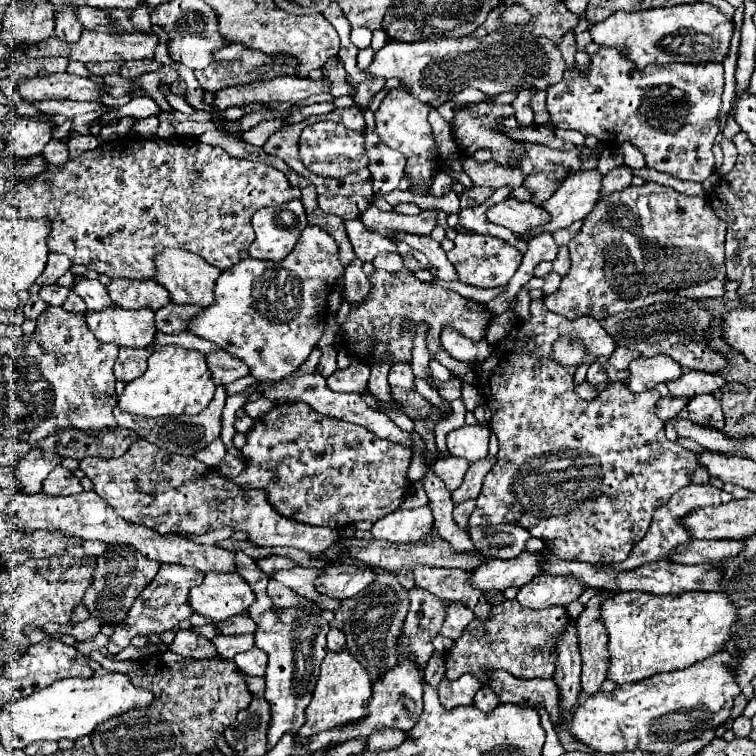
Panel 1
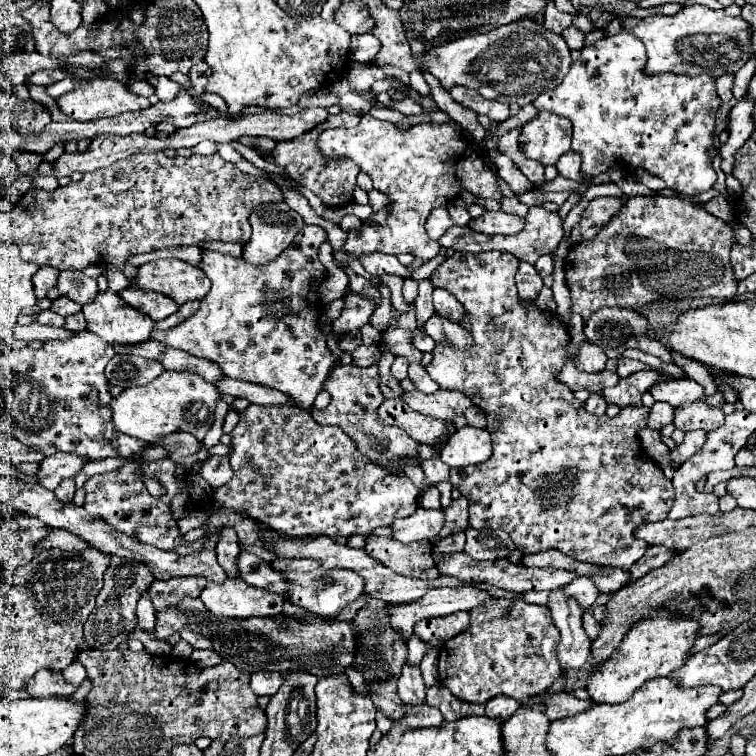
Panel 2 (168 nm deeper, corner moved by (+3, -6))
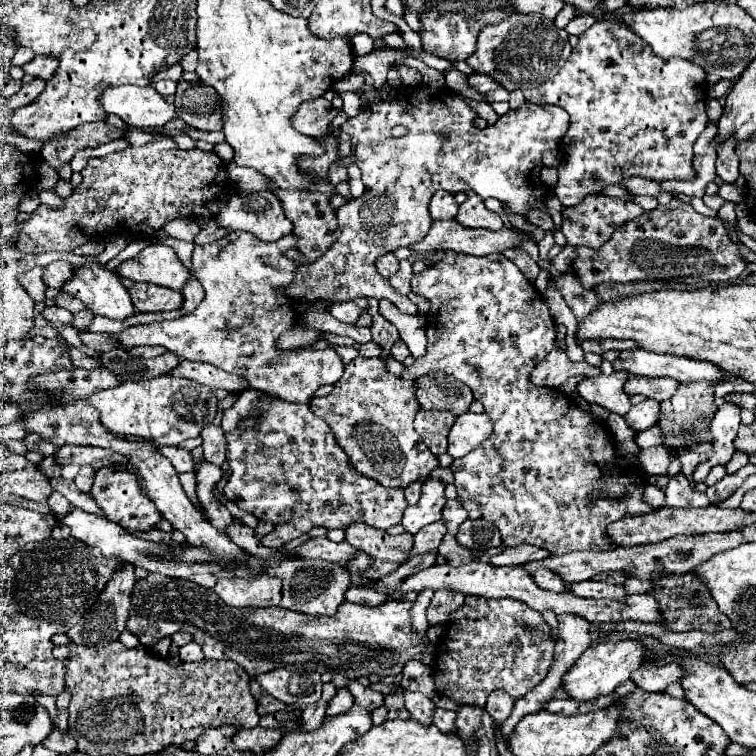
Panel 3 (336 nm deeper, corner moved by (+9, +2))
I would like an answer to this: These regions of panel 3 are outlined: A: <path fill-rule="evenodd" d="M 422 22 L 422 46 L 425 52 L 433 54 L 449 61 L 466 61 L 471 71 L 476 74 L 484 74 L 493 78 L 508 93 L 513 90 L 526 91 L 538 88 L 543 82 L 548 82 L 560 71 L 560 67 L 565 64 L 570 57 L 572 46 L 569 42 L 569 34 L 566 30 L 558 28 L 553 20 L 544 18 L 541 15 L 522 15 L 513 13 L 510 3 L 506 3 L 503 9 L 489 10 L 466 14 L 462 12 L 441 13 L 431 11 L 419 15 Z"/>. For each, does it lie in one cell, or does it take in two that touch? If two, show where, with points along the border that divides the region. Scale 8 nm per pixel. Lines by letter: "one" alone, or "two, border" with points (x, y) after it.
A: two, border (513, 14), (509, 14), (497, 22), (484, 25), (478, 31), (474, 51), (464, 60)

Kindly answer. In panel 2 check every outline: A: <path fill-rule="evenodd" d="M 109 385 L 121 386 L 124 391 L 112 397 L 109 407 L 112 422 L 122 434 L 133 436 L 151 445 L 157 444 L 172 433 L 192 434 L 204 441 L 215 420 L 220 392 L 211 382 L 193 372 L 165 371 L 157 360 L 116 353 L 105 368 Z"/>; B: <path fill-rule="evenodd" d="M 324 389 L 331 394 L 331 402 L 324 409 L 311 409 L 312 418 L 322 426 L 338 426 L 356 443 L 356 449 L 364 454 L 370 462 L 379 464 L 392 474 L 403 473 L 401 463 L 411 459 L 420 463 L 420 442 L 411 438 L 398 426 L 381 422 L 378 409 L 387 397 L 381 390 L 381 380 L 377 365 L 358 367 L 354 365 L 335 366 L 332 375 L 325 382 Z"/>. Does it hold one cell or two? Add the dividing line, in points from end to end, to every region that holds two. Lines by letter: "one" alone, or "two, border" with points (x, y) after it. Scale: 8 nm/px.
A: two, border (165, 371), (148, 383), (124, 389)
B: one

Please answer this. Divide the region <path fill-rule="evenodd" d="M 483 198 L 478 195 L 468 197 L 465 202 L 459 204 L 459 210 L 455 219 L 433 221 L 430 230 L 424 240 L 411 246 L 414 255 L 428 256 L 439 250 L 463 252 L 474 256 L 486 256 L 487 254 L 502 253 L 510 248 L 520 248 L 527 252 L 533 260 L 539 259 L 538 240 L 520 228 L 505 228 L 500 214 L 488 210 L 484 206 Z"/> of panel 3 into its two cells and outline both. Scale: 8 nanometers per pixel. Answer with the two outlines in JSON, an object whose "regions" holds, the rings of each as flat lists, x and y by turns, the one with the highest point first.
{"regions":[[[478,195,468,197,465,202,459,204,455,219,459,224,467,226,467,228,501,230,504,227,504,222,502,222,500,214,488,210,484,204,483,198,478,197]],[[456,219,433,221,430,230,424,240,417,242,411,246,414,255,420,252,418,256,428,256,439,250,463,252,474,256,486,256,487,254,502,253,503,250,510,248,520,248,527,252,533,260,539,259,538,240,520,228,501,228,498,231,492,231,483,228,467,228,458,223]]]}

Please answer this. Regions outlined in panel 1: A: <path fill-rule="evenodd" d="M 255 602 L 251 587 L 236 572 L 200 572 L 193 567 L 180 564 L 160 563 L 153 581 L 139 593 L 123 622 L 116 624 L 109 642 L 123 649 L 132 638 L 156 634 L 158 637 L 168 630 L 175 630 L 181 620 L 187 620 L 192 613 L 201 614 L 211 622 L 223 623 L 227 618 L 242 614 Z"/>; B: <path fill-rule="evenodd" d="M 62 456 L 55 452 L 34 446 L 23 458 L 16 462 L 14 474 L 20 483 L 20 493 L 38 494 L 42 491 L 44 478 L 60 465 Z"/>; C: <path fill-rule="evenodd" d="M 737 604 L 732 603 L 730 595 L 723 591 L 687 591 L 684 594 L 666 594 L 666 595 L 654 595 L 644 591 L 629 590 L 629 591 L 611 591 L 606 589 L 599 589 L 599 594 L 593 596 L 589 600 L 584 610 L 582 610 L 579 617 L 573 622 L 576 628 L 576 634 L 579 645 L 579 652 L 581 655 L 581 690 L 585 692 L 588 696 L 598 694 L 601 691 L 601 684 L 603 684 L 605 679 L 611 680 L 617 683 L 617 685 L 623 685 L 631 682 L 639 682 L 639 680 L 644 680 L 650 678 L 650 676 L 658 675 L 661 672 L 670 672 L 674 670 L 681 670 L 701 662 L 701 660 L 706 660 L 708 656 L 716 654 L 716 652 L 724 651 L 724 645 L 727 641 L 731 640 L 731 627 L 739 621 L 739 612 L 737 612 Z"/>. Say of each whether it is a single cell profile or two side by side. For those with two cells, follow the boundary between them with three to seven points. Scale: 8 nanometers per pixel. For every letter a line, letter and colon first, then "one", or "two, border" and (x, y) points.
A: two, border (205, 573), (202, 581), (193, 586), (188, 592), (187, 603), (192, 612)
B: one
C: two, border (599, 594), (603, 596), (599, 610), (607, 632), (610, 659), (607, 678)

